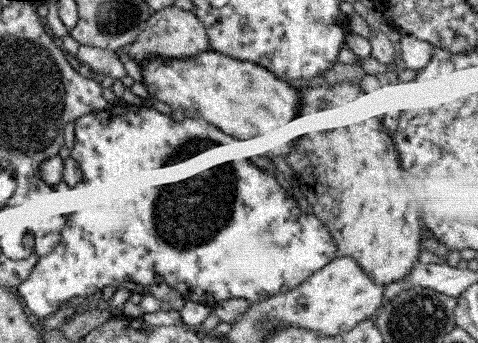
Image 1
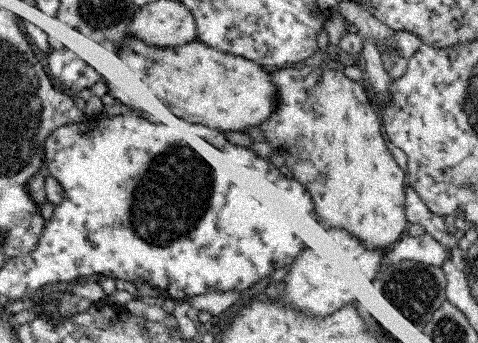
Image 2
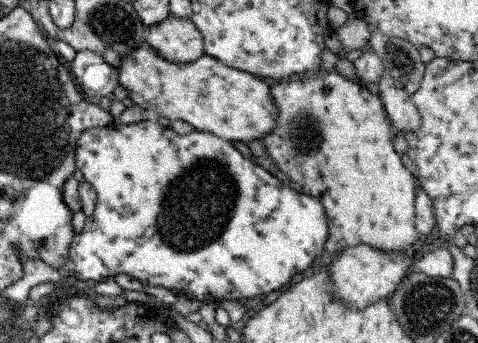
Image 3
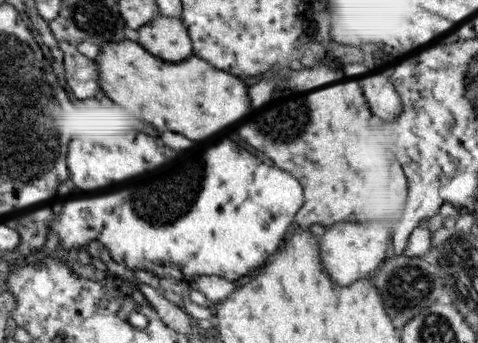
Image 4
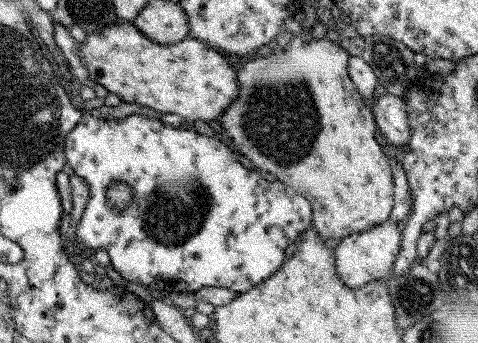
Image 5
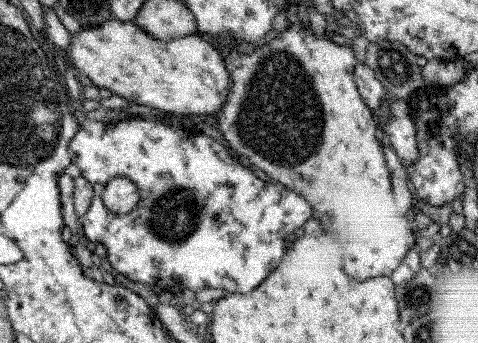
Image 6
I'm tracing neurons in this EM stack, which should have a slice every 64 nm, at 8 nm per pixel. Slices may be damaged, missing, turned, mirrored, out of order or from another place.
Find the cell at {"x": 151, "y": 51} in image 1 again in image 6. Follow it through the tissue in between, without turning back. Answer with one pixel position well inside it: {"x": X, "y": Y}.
{"x": 164, "y": 19}

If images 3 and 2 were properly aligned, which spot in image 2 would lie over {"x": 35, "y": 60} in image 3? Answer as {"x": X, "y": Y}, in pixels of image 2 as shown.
{"x": 13, "y": 53}

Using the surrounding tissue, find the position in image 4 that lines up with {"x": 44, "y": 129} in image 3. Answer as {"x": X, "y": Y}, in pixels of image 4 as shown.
{"x": 29, "y": 127}

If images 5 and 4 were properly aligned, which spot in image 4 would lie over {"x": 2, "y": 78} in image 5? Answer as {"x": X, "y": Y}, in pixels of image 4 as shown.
{"x": 5, "y": 86}

